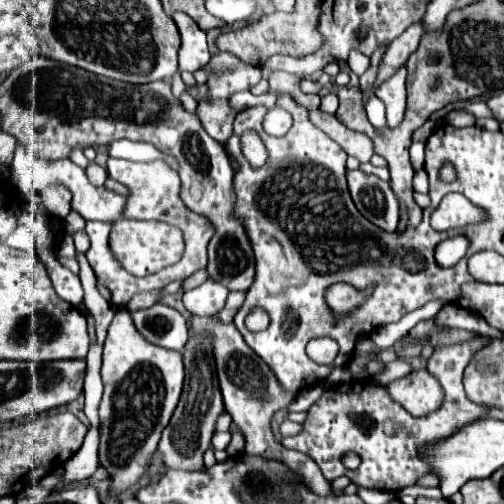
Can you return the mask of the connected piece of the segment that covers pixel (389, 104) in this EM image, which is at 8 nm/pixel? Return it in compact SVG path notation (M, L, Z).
M400 68L390 80L386 80L378 90L378 98L386 104L386 118L388 126L396 128L404 120L404 110L406 110L406 68Z

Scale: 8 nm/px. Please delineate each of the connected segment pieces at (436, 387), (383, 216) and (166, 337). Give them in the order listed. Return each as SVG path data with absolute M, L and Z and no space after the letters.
M426 368L414 370L402 380L394 380L388 386L390 396L400 402L412 416L426 416L442 406L442 386L438 378Z
M360 170L348 172L348 188L356 208L376 224L380 230L394 232L398 226L398 200L388 182L376 176L368 176Z
M162 302L132 312L132 320L138 332L154 346L168 350L182 350L186 346L188 328L184 316Z

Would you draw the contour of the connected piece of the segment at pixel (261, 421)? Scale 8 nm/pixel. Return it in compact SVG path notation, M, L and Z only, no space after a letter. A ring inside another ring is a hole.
M192 316L190 328L194 334L206 332L212 342L214 360L216 360L216 374L218 374L222 396L224 396L224 406L226 406L226 412L232 416L232 422L238 426L238 430L246 438L246 448L244 448L246 454L256 454L256 456L280 460L286 466L290 466L294 472L298 472L316 494L330 494L332 492L330 482L326 482L326 478L318 470L316 462L310 460L302 452L294 452L294 450L284 448L274 438L272 426L270 426L272 416L276 410L288 406L292 402L292 398L286 398L286 394L282 394L278 380L270 374L270 368L254 352L248 350L246 342L244 342L242 334L238 332L238 328L234 326L234 322L224 324L222 320L214 318L214 316Z

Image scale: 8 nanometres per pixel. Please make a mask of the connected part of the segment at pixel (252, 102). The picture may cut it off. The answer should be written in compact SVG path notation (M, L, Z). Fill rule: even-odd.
M248 90L246 92L236 92L236 94L232 94L230 96L232 100L230 100L230 108L234 108L234 110L244 110L244 108L250 108L250 106L256 106L256 104L274 104L274 98L272 96L254 96L254 94L250 94Z

